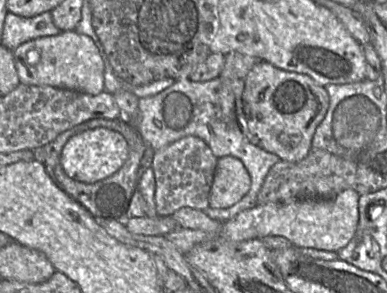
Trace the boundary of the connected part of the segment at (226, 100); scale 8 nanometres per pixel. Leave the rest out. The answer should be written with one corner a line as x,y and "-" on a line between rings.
220,76
206,82
195,82
189,78
178,79
162,92
140,98
137,122
134,127
147,146
154,151
183,137
195,136
202,139
218,159
233,156
242,161
251,177
248,193
229,208
209,206
204,210
210,218
222,223
257,205
258,193
268,172
280,160
277,155
263,150
258,145
253,145
242,133
237,119
235,95

